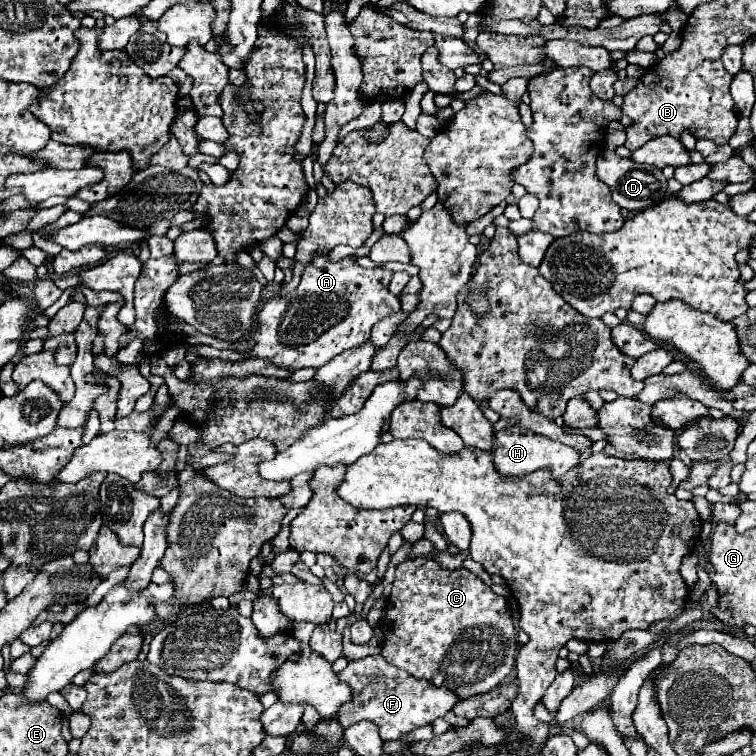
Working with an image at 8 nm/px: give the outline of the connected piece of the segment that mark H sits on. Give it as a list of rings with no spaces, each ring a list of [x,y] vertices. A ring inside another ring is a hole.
[[[508,429],[495,432],[493,440],[493,458],[495,458],[495,466],[501,474],[505,476],[519,476],[519,474],[529,474],[541,468],[551,468],[555,478],[561,478],[561,474],[565,474],[569,468],[579,464],[581,454],[571,448],[565,446],[561,442],[555,442],[551,438],[545,438],[541,434],[531,431],[518,431],[512,433]],[[501,432],[505,432],[504,434]]]

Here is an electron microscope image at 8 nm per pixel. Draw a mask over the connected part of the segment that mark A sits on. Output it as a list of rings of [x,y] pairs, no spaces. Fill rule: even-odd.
[[[317,254],[307,266],[301,276],[301,284],[297,290],[293,290],[293,298],[271,298],[261,304],[261,314],[257,314],[257,330],[253,330],[253,338],[257,340],[255,348],[247,354],[253,358],[269,358],[277,362],[281,368],[299,370],[299,368],[321,368],[337,354],[351,350],[355,346],[361,346],[361,342],[369,340],[371,328],[381,318],[399,312],[401,304],[399,298],[389,292],[389,280],[393,278],[393,272],[383,268],[367,270],[357,264],[355,256],[345,256],[339,262],[331,262],[327,254]]]

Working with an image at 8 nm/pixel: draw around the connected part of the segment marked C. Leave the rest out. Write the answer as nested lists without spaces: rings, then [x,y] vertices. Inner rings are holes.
[[[415,558],[397,566],[393,590],[387,602],[385,618],[381,622],[383,630],[383,650],[381,656],[407,670],[413,678],[425,678],[433,684],[447,684],[449,690],[461,694],[463,698],[483,694],[493,690],[507,678],[515,666],[515,656],[519,650],[517,630],[507,608],[507,600],[491,592],[473,572],[465,568],[445,570],[437,560]]]

